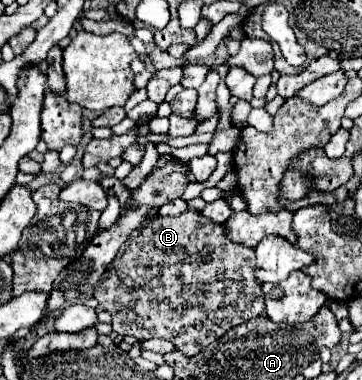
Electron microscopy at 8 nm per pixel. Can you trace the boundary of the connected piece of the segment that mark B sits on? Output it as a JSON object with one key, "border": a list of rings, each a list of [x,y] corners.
{"border":[[[194,208],[178,216],[158,214],[126,240],[94,290],[94,298],[100,308],[112,316],[114,332],[124,336],[130,334],[138,340],[164,338],[182,354],[196,356],[226,330],[264,314],[262,284],[254,276],[254,256],[254,248],[234,244],[228,238],[226,224],[212,222]]]}

